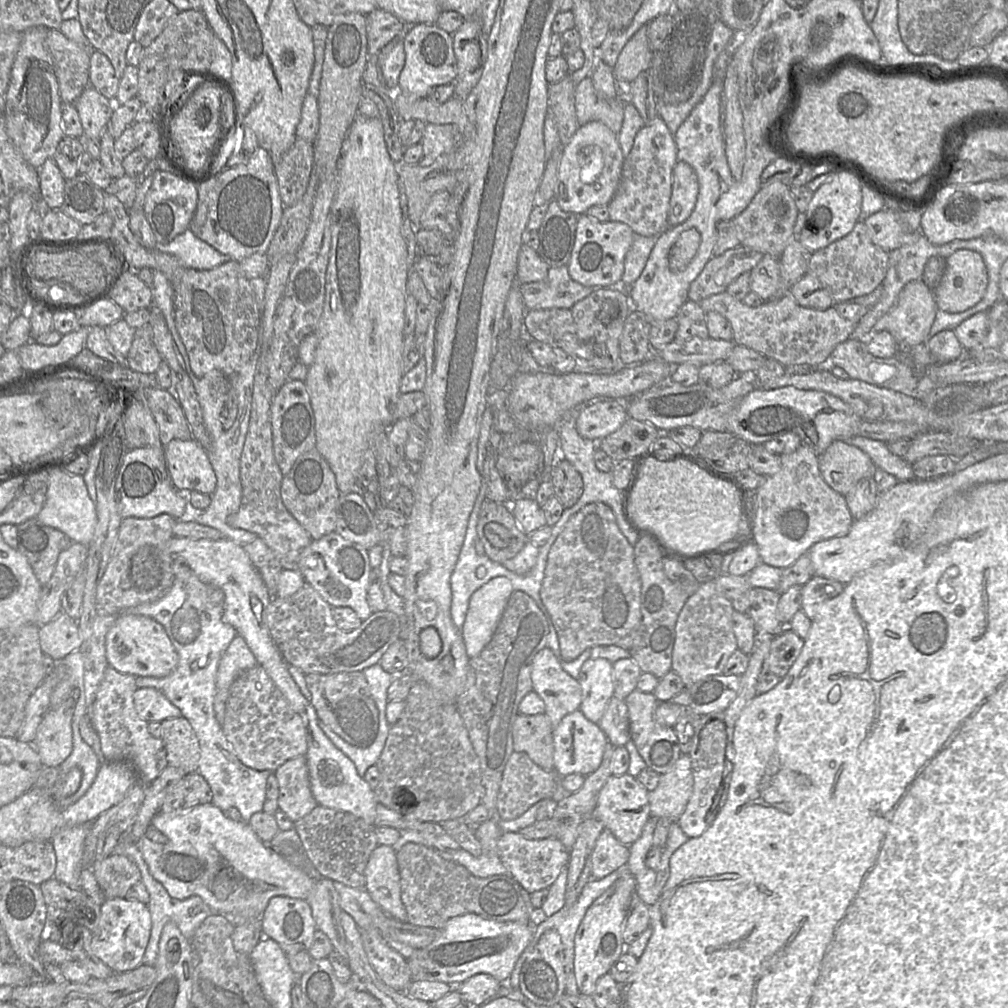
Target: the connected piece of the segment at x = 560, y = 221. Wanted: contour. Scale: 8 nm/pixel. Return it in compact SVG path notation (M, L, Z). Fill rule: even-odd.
M553 201L538 229L537 254L549 268L567 266L579 216L563 211Z

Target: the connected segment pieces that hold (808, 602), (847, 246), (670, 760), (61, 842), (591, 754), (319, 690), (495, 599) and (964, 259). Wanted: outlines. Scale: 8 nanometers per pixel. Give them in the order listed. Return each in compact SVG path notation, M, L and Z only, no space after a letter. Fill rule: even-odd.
M813 576L802 585L801 610L812 620L817 614L820 605L839 595L845 585L839 581Z
M858 221L848 235L812 253L807 273L815 276L838 303L870 294L879 287L886 276L888 260L889 253L873 243L865 222Z
M634 690L624 700L628 709L629 730L631 739L636 746L640 756L649 769L652 769L659 774L665 774L669 772L673 768L677 760L681 757L682 752L680 750L679 741L673 728L662 726L658 724L654 719L654 712L656 708L658 707L659 703L664 702L659 702L652 692L645 693L639 690Z
M86 823L61 828L50 840L56 856L53 877L72 889L78 888L84 842L91 824Z
M580 709L564 716L553 729L554 771L560 776L581 774L585 778L599 767L608 739L598 724L588 720Z
M363 671L311 673L306 675L306 684L310 703L321 722L352 746L365 748L374 741L378 729L378 710Z
M496 577L471 596L461 634L468 658L478 656L493 637L514 589L506 577Z
M959 249L946 259L942 279L935 289L937 308L962 312L981 300L988 285L988 272L982 256Z

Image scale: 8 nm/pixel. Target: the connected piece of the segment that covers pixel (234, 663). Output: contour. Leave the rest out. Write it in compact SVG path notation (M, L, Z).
M237 635L223 653L216 675L214 711L222 728L230 686L238 676L257 664L257 660L245 640Z

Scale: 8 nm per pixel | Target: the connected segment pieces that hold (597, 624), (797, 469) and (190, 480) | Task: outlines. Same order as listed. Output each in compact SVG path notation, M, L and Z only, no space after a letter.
M593 502L574 514L555 539L547 558L540 597L556 631L561 662L570 662L586 649L614 645L630 650L640 620L641 578L635 564L634 546L620 531L606 504Z
M801 446L787 454L781 454L780 469L770 475L757 488L753 509L747 507L749 516L748 530L751 544L756 545L760 563L785 569L796 562L815 543L846 535L854 521L847 506L845 496L832 489L822 478L819 470L818 454L809 446Z
M194 438L174 439L163 447L166 469L175 489L207 495L215 491L216 475L207 452Z

